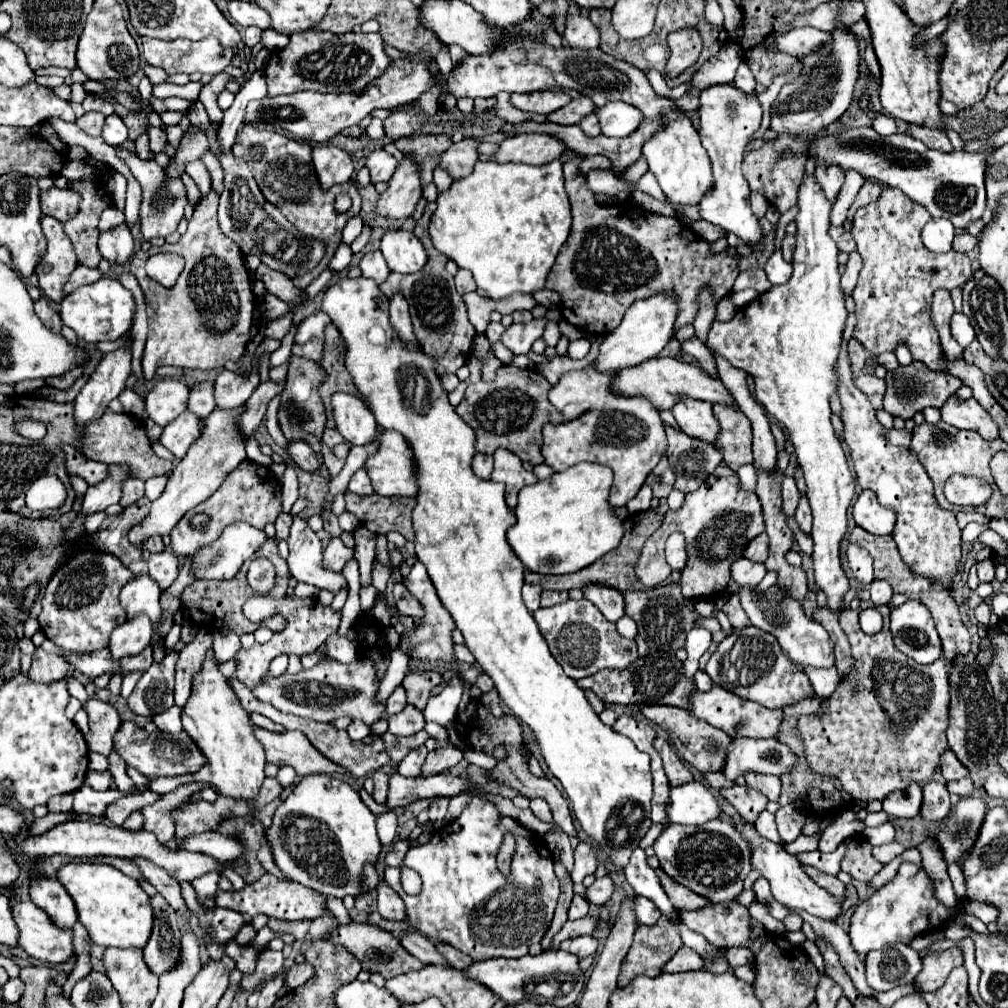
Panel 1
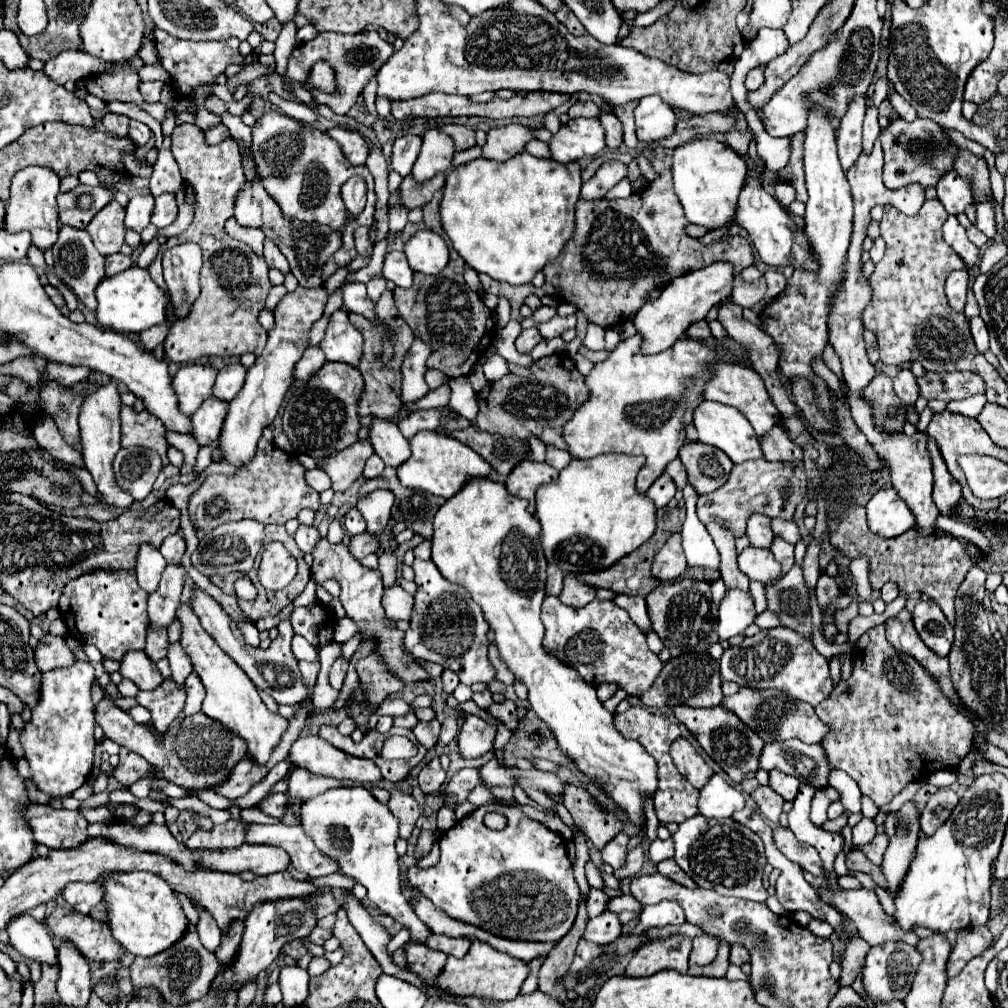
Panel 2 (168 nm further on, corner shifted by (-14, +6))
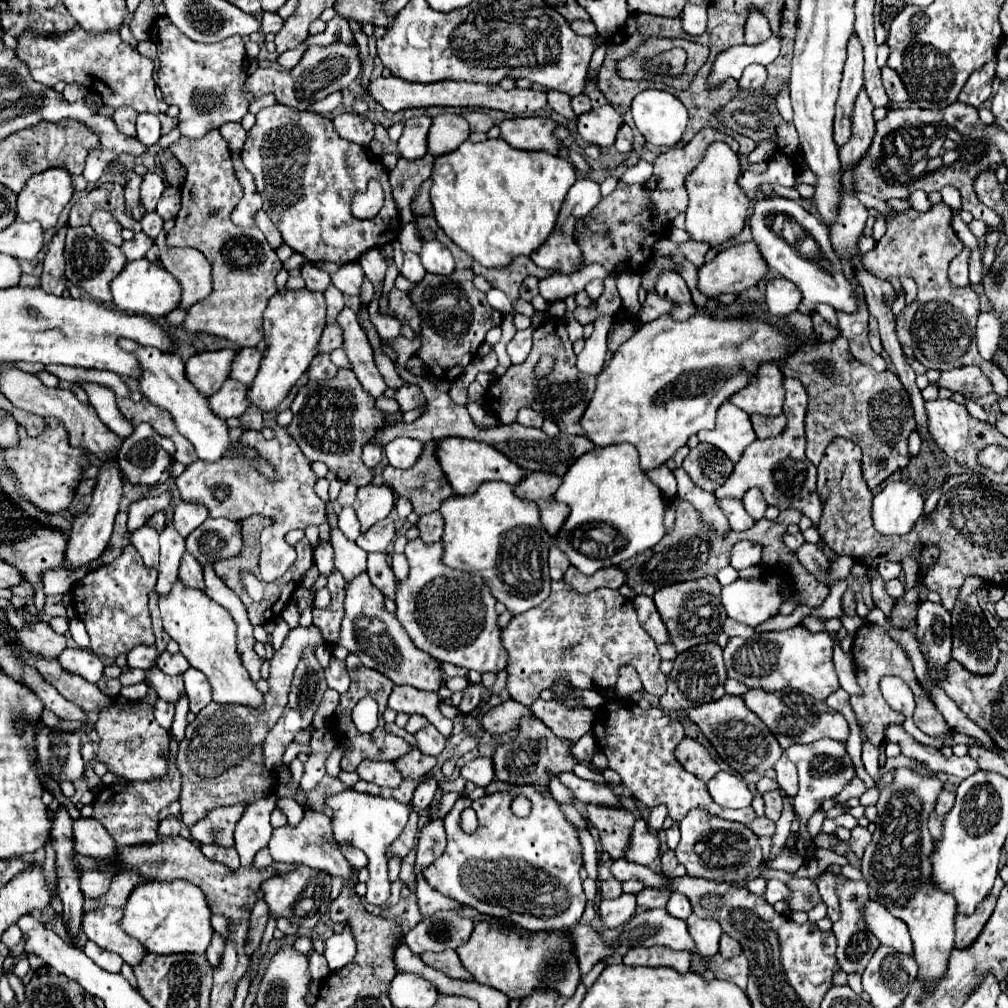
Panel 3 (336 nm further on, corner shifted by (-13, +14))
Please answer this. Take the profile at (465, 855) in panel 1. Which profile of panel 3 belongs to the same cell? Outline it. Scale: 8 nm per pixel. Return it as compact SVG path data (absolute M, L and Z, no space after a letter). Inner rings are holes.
M515 785L509 791L497 791L475 801L461 797L455 801L451 811L443 817L443 821L447 831L447 849L435 863L431 863L431 867L427 867L427 871L423 871L423 877L433 889L463 905L477 909L481 915L505 917L529 931L561 929L561 927L571 927L579 923L587 903L587 897L579 879L579 871L583 867L579 831L571 821L567 821L559 803L551 795L549 797L541 795L537 787ZM519 793L533 801L533 811L523 819L515 817L511 811L511 799ZM467 807L475 809L479 819L479 825L473 833L465 833L461 829L461 811L465 811Z

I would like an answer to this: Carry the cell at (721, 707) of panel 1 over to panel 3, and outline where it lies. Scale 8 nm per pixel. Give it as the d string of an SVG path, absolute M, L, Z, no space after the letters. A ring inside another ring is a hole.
M749 689L749 693L743 695L743 701L773 731L783 749L795 743L813 743L823 737L847 741L851 733L847 719L839 711L831 711L823 701L815 701L815 697L793 689L783 689L775 693L767 693L763 689Z

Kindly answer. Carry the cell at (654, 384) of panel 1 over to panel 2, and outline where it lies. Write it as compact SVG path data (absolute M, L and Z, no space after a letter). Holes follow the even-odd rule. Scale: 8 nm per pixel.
M712 363L706 367L708 373L708 381L704 383L704 399L710 401L718 401L724 405L732 405L736 407L752 425L752 429L756 431L758 437L762 437L764 433L768 433L776 423L782 421L782 415L778 413L778 409L774 407L772 399L766 393L766 387L762 383L762 377L748 367L742 365L734 365L734 363Z

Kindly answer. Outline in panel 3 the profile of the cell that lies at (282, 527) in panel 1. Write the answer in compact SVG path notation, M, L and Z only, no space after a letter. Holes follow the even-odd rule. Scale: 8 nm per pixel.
M321 541L313 553L313 559L315 559L315 565L319 569L321 575L329 577L333 571L335 571L335 563L333 563L333 547L331 543L325 543Z

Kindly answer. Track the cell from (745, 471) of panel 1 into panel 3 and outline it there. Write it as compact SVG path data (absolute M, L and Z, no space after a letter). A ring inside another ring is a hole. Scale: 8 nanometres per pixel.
M729 401L723 403L717 411L717 427L713 431L699 431L697 437L699 441L721 449L733 463L737 463L745 447L757 439L749 415Z

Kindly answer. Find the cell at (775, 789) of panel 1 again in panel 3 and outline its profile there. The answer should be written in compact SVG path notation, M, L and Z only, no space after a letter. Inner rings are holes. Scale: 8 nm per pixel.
M781 757L775 765L775 773L777 773L777 783L781 785L781 789L789 795L795 797L797 793L797 769L795 763L791 763L787 757Z

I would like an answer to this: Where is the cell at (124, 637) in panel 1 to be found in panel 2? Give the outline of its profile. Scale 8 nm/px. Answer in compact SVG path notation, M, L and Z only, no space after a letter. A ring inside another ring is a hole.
M168 565L160 587L156 593L148 597L148 627L152 629L168 629L168 625L176 619L176 607L180 605L180 593L184 583L184 567Z

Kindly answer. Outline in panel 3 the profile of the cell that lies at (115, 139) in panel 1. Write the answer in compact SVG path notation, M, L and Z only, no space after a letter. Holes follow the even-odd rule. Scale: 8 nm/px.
M141 113L137 117L137 139L149 147L149 145L155 145L159 141L159 137L161 137L161 123L159 123L157 115Z

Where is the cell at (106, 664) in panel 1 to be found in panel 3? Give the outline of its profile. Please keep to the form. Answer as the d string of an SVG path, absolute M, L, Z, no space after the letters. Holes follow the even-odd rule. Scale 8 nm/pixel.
M153 667L147 671L147 677L151 679L153 687L157 689L159 697L167 703L177 703L181 699L181 695L185 693L185 687L183 687L183 677L177 675L177 677L171 677L171 675L165 675L159 671L159 667Z

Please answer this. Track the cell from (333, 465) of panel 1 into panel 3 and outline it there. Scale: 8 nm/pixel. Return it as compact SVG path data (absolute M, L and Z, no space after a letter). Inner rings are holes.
M339 369L337 377L333 381L325 381L325 383L307 383L299 389L295 401L291 403L291 411L293 411L293 421L287 427L289 435L295 437L297 445L301 447L301 451L305 453L307 459L311 461L323 461L329 471L343 483L353 483L357 487L365 487L373 481L375 471L367 469L361 461L361 451L363 445L385 425L385 413L379 411L375 407L373 397L361 387L359 379L355 377L353 371L349 369Z

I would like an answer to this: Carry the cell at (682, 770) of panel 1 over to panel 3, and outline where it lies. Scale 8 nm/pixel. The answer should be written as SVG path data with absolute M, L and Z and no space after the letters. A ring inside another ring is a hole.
M685 737L679 743L679 747L675 749L675 757L679 759L679 763L687 771L691 771L693 775L697 775L705 783L719 771L719 765L707 753L707 749L701 743L697 743L695 739L689 739L689 737Z

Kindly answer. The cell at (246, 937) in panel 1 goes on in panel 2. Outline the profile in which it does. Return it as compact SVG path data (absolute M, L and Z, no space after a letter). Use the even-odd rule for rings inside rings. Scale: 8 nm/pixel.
M280 899L280 901L256 905L256 909L252 909L252 913L246 917L244 925L246 925L244 935L232 963L228 963L212 981L210 989L214 991L218 1001L224 1001L228 993L238 993L246 983L254 981L258 973L268 969L268 965L278 957L282 945L288 941L306 937L316 927L316 919L312 911L306 907L304 899L288 899L288 901Z

